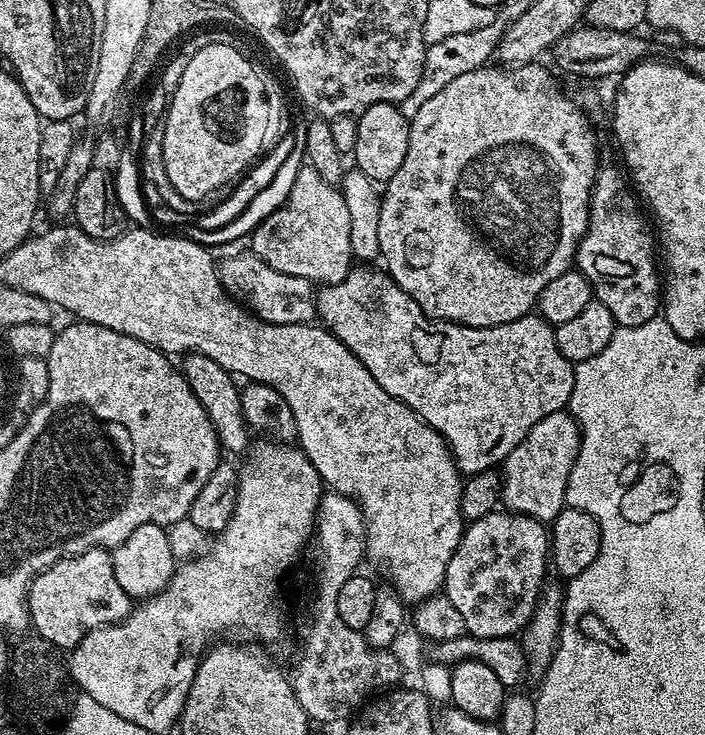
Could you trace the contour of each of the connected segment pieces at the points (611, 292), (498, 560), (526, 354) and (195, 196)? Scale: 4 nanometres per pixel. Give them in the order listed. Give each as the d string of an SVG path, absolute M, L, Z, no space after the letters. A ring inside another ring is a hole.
M601 167L597 171L596 180L592 183L592 200L588 203L588 229L576 247L574 264L590 282L593 297L600 300L610 314L614 314L617 325L629 328L657 319L662 308L662 276L658 271L658 244L649 217L634 195L625 173L617 168Z
M497 510L486 514L482 518L471 521L464 529L464 536L458 542L458 550L454 550L454 558L450 558L450 566L446 566L446 574L444 575L443 595L450 598L450 602L454 602L454 607L462 614L462 619L466 621L466 633L469 636L477 636L478 638L502 638L503 636L516 636L523 633L525 626L530 622L530 618L534 614L536 604L540 600L540 594L545 587L544 571L550 568L550 532L541 521L522 516L519 512L510 512L507 510Z
M353 267L341 284L330 284L317 291L316 311L319 319L322 321L323 327L335 334L360 359L362 366L366 366L366 370L370 370L374 382L378 382L378 386L382 386L382 390L386 390L386 394L390 394L401 400L406 406L410 406L410 410L414 410L430 427L438 430L440 437L451 448L457 468L465 477L477 476L480 472L503 465L510 450L514 450L514 446L518 446L518 442L522 442L522 438L526 438L526 434L530 434L530 430L534 426L538 426L538 422L542 422L542 418L546 418L546 414L559 412L567 405L570 394L574 390L574 366L558 350L555 327L547 324L540 315L529 314L514 322L506 322L502 326L490 326L489 328L467 328L465 324L455 324L449 320L432 320L422 310L422 306L418 306L418 302L414 302L414 298L410 298L410 294L402 291L383 271L380 271L381 273L371 272L368 268L371 267Z
M208 44L196 53L193 51L167 104L168 113L162 121L162 162L166 178L170 178L170 186L174 186L174 190L178 190L182 198L203 202L223 184L231 185L253 163L251 160L265 151L264 139L268 136L268 96L264 93L264 84L260 81L255 66L232 44Z

